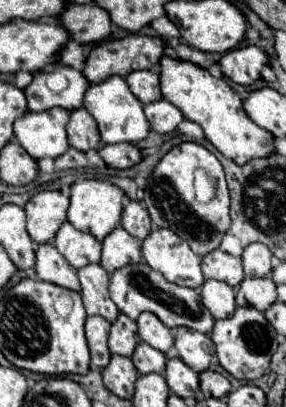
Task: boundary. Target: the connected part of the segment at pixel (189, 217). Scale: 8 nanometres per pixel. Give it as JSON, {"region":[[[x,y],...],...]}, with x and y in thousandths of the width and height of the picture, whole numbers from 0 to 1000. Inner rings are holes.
{"region":[[[647,346],[619,361],[598,361],[563,386],[563,396],[542,405],[535,425],[514,440],[514,459],[500,464],[500,509],[521,518],[528,548],[542,558],[605,563],[633,587],[647,587],[661,597],[675,622],[717,627],[717,622],[759,612],[780,577],[794,572],[794,563],[808,553],[808,543],[801,543],[801,464],[794,464],[780,405],[703,351]],[[689,410],[710,410],[752,445],[752,479],[717,504],[682,494],[675,420]]]}

